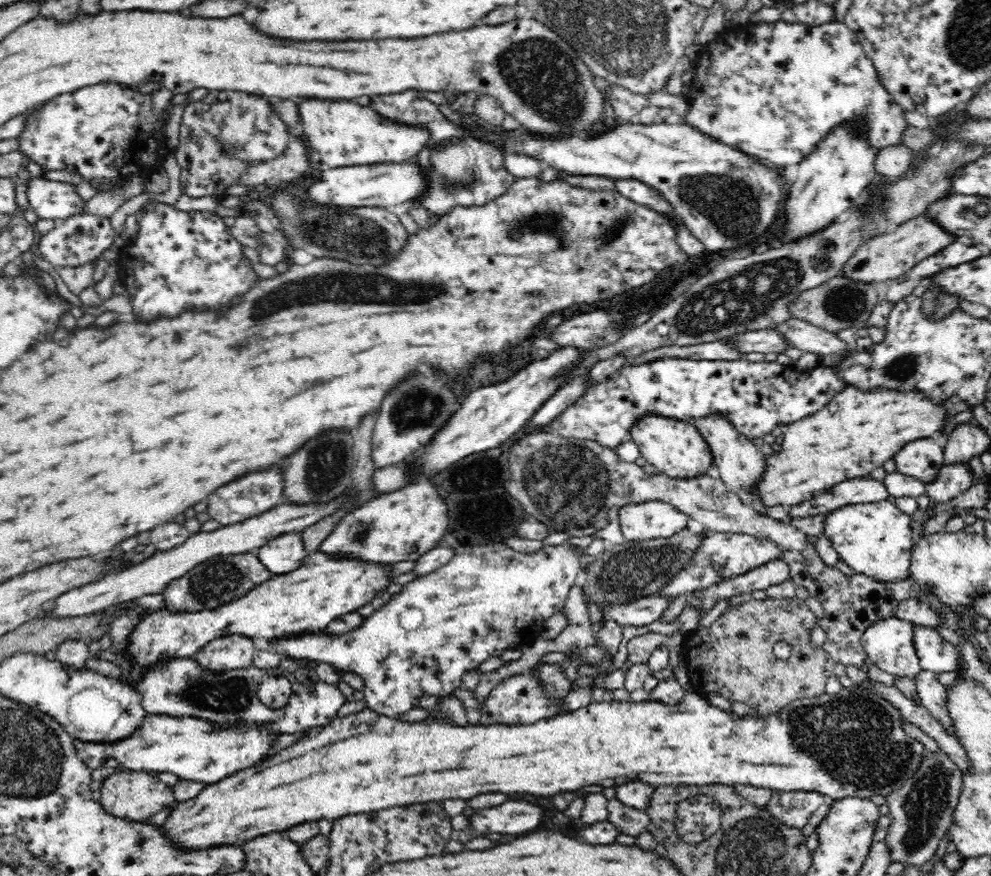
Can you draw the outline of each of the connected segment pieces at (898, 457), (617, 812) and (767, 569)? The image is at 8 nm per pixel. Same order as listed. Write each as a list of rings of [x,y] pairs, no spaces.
[[[932,438],[914,440],[906,444],[894,457],[896,471],[931,483],[943,468],[943,449]]]
[[[616,797],[607,802],[607,809],[607,820],[618,829],[619,833],[636,837],[646,831],[648,815],[645,811],[626,806]]]
[[[774,558],[770,562],[758,566],[746,574],[713,584],[690,595],[690,604],[700,606],[704,610],[710,610],[716,600],[729,599],[734,594],[742,592],[754,592],[754,590],[766,590],[769,586],[782,584],[792,580],[788,563],[783,558]]]

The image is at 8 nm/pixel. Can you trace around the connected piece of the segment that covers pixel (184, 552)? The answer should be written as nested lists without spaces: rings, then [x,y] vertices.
[[[340,497],[330,504],[296,505],[282,502],[275,508],[253,516],[236,524],[231,524],[213,531],[199,531],[191,534],[186,542],[167,551],[158,551],[141,563],[131,564],[128,568],[108,573],[98,581],[69,590],[56,599],[53,612],[49,616],[78,616],[92,614],[119,603],[128,603],[146,594],[161,594],[168,583],[184,576],[193,567],[214,556],[237,555],[256,552],[268,540],[286,533],[300,533],[302,528],[316,524],[318,519],[333,514],[339,508]]]

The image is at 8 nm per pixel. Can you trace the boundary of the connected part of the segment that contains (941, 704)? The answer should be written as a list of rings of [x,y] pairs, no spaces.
[[[921,670],[915,678],[918,689],[918,696],[921,698],[921,704],[928,709],[928,713],[942,724],[946,733],[954,737],[959,742],[959,736],[955,733],[954,721],[950,718],[947,703],[947,689],[938,686],[936,673]]]

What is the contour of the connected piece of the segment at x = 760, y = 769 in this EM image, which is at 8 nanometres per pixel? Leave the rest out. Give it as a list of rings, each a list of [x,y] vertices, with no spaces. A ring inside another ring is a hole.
[[[862,686],[842,689],[838,694],[827,694],[825,692],[816,698],[794,700],[794,702],[785,706],[780,712],[772,713],[768,716],[762,715],[757,719],[740,718],[734,712],[729,714],[695,692],[686,692],[685,697],[677,705],[667,705],[650,700],[642,702],[631,700],[590,702],[586,707],[580,707],[569,713],[562,713],[552,718],[520,726],[468,724],[465,727],[457,727],[430,718],[420,722],[406,722],[401,717],[381,715],[368,708],[343,717],[337,716],[323,727],[307,729],[304,732],[304,736],[295,743],[262,760],[262,762],[238,771],[232,776],[223,778],[216,782],[216,784],[205,785],[204,790],[200,790],[198,796],[174,805],[159,828],[162,831],[162,835],[166,837],[166,841],[175,850],[196,852],[196,850],[208,850],[208,848],[216,848],[216,846],[220,845],[239,846],[257,836],[266,836],[266,834],[273,832],[282,834],[289,828],[310,821],[326,819],[333,821],[346,815],[382,811],[387,808],[399,807],[400,805],[432,804],[432,802],[443,802],[448,799],[467,801],[479,794],[493,792],[501,792],[509,797],[513,797],[520,792],[536,794],[538,796],[552,796],[565,791],[578,790],[582,786],[592,786],[592,784],[599,784],[600,786],[610,788],[620,786],[628,781],[642,781],[654,787],[662,785],[701,786],[720,784],[733,785],[738,788],[741,784],[745,784],[758,788],[769,788],[773,791],[819,792],[834,800],[840,800],[844,797],[868,799],[876,796],[876,794],[885,797],[888,796],[888,793],[892,794],[892,792],[898,790],[908,778],[914,776],[914,772],[918,770],[918,766],[922,762],[922,756],[926,754],[924,746],[918,740],[908,736],[900,727],[902,717],[903,713],[890,701],[883,699],[880,695]]]

